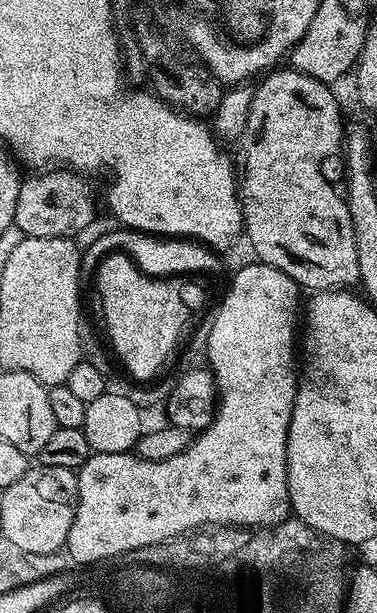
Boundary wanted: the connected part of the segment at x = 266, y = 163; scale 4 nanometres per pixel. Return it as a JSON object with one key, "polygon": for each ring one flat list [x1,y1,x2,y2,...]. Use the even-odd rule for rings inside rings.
{"polygon":[[275,68,262,79,263,83,254,87,249,104,249,116,245,120,245,132,237,139,239,158,237,154,237,193,239,205,243,207,243,225,245,238,251,241,255,249,254,257,258,261,269,264,285,276,289,276,304,291,318,292,320,290,341,290,359,286,359,269,357,268,357,248,353,236,353,220,349,220,349,204,347,203,347,183,345,181,345,125,343,114,339,111,339,102,330,85,300,70]]}

